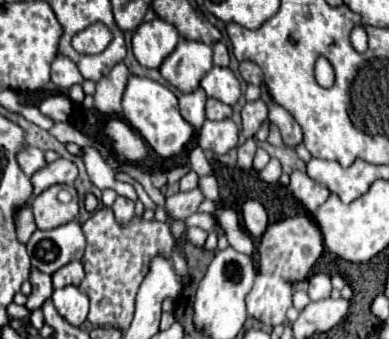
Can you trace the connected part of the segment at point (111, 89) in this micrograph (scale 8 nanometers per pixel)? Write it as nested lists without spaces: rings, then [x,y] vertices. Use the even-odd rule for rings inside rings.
[[[124,63],[112,67],[112,71],[96,83],[94,107],[104,115],[120,115],[122,113],[122,93],[128,81],[128,69]]]

